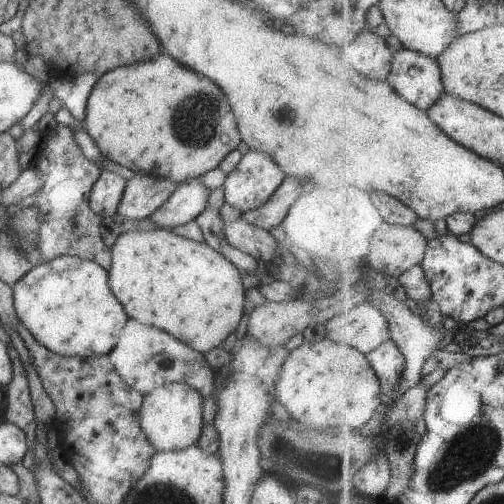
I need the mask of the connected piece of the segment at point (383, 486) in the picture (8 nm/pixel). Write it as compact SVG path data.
M387 452L379 458L373 458L356 473L354 489L369 497L383 498L389 489L392 469Z

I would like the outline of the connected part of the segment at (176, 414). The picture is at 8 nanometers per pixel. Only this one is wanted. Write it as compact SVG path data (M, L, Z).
M165 383L143 395L139 408L139 428L155 451L182 450L197 445L201 435L201 396L181 383Z

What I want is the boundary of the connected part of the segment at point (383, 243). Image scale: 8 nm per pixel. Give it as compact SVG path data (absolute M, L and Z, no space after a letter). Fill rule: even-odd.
M384 223L371 238L371 249L366 259L370 267L398 276L421 265L429 240L413 226Z

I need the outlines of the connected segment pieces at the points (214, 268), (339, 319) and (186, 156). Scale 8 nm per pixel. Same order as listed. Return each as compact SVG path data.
M169 229L148 232L132 230L117 236L110 247L110 254L108 286L128 319L163 330L202 355L219 347L236 330L245 312L244 289L239 270L204 241L187 240Z
M369 300L351 311L338 311L316 334L337 345L356 347L365 354L392 340L389 320L377 304Z
M161 52L155 58L149 58L149 60L143 62L133 62L133 64L119 66L118 68L109 70L109 72L105 72L105 74L97 79L86 101L85 119L83 123L86 134L93 140L93 143L97 146L97 149L104 158L131 170L133 173L157 176L176 183L185 180L185 178L201 177L203 174L209 172L209 170L215 169L227 154L241 142L239 132L237 131L237 124L235 124L235 118L231 113L231 108L229 107L229 102L227 102L225 94L205 76L200 76L193 70L182 66L177 60L173 60L171 56L168 56L164 52Z

